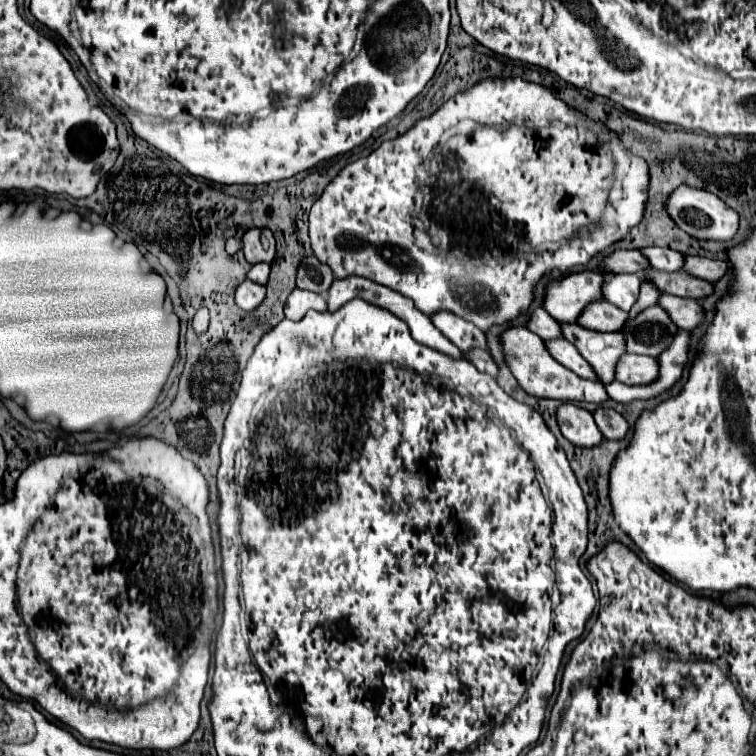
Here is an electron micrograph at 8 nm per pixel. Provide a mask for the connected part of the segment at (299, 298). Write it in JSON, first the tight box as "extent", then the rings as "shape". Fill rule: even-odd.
{"extent":[284,289,326,321],"shape":[[[294,289],[286,301],[286,309],[284,309],[284,315],[286,319],[292,319],[292,321],[300,321],[306,311],[326,311],[326,301],[322,295],[316,295],[316,293],[310,293],[310,291],[300,291],[300,289]]]}

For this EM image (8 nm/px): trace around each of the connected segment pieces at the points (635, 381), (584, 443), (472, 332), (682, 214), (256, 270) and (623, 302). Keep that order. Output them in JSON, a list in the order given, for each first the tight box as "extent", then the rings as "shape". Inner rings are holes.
[{"extent":[616,355,658,385],"shape":[[[624,355],[618,361],[616,381],[626,385],[646,385],[658,377],[658,363],[648,355]]]},{"extent":[556,403,604,447],"shape":[[[562,403],[556,411],[556,421],[562,435],[578,447],[596,447],[604,439],[592,419],[592,413],[574,403]]]},{"extent":[430,311,486,351],"shape":[[[438,311],[436,315],[430,315],[430,319],[432,319],[434,327],[438,331],[442,331],[444,337],[448,337],[458,349],[462,349],[462,351],[468,351],[470,347],[486,349],[484,333],[476,325],[460,319],[458,315],[454,315],[450,311]]]},{"extent":[666,185,738,241],"shape":[[[682,185],[674,189],[670,197],[666,197],[666,213],[670,219],[688,235],[696,239],[718,239],[718,241],[728,241],[734,237],[738,229],[738,215],[734,209],[730,209],[724,201],[714,197],[714,193],[700,191],[688,185]]]},{"extent":[248,263,270,285],"shape":[[[258,263],[248,271],[248,279],[260,285],[266,285],[268,281],[268,273],[270,273],[270,265],[268,263]]]},{"extent":[602,275,640,311],"shape":[[[612,275],[602,283],[602,297],[622,311],[630,311],[638,297],[640,277],[636,275]]]}]

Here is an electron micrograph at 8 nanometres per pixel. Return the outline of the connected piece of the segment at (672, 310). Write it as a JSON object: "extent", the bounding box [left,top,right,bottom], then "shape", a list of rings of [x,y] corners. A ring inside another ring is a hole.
{"extent":[658,295,702,329],"shape":[[[660,295],[658,305],[666,309],[668,317],[674,321],[678,329],[692,329],[700,323],[702,319],[702,307],[698,305],[696,299],[684,299],[684,297],[674,297],[674,295]]]}

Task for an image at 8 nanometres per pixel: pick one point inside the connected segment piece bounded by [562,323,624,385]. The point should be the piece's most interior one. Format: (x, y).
(602, 350)

